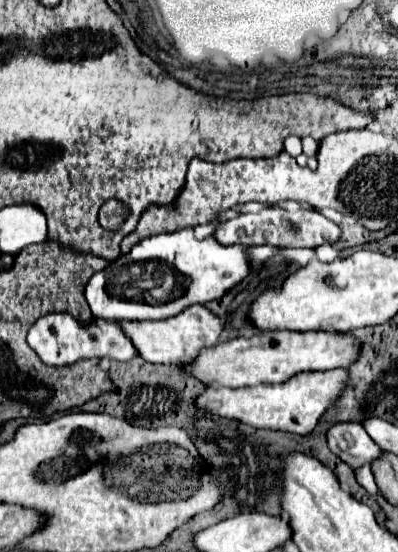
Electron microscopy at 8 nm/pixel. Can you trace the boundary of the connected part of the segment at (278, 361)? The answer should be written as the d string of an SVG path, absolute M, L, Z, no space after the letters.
M273 330L251 338L235 338L231 342L217 344L213 350L203 350L193 364L193 374L211 388L239 388L257 384L283 384L301 372L333 370L339 366L351 366L361 354L361 346L353 336L331 332L293 332Z

